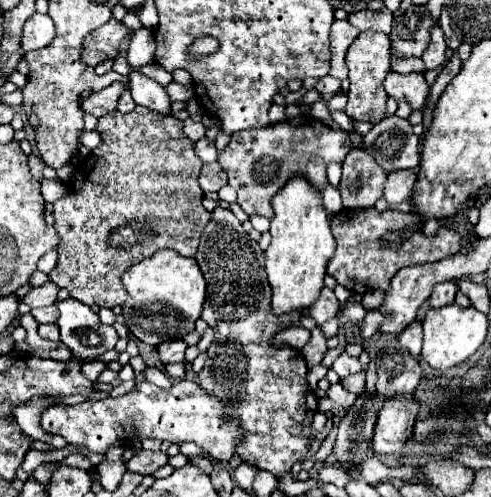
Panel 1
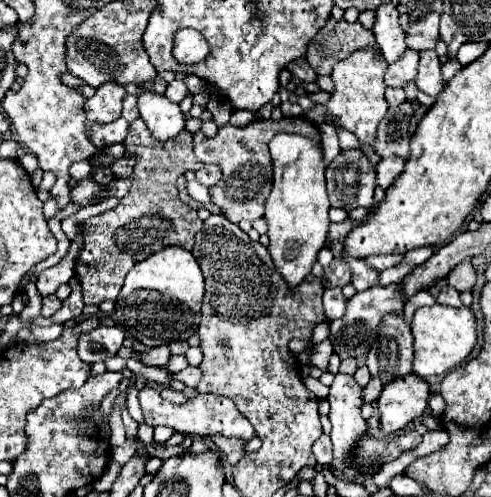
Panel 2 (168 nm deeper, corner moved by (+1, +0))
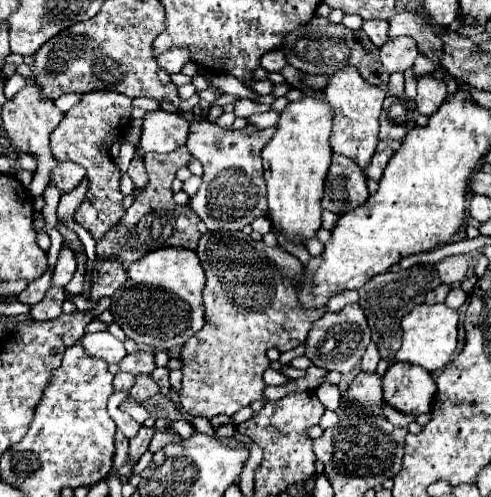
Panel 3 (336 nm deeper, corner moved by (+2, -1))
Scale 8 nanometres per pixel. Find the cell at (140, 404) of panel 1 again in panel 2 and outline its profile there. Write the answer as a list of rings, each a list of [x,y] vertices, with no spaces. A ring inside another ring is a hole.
[[[144,386],[138,392],[138,400],[142,406],[144,422],[152,428],[156,426],[170,426],[176,432],[192,438],[208,438],[212,440],[214,436],[226,436],[226,438],[240,438],[240,440],[252,440],[256,436],[254,426],[234,408],[234,402],[230,398],[218,396],[218,394],[196,394],[188,398],[184,404],[172,404],[160,396],[160,392],[152,386]]]

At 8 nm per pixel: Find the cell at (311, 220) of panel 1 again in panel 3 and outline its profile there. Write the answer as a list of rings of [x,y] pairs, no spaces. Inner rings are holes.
[[[303,95],[299,101],[291,101],[279,113],[275,135],[261,151],[273,225],[297,243],[301,243],[305,237],[315,237],[317,229],[321,227],[323,183],[333,157],[329,145],[331,121],[333,109],[325,99]]]

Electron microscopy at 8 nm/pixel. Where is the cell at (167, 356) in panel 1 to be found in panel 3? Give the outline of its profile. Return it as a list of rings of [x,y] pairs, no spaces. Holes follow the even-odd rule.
[[[137,351],[133,355],[127,355],[121,363],[119,363],[121,371],[127,373],[151,373],[155,369],[155,361],[153,361],[153,353],[145,353],[145,351]]]

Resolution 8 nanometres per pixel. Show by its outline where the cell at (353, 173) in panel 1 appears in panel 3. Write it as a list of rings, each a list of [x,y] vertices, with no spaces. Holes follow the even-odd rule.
[[[333,155],[327,179],[325,193],[321,199],[323,211],[331,211],[335,215],[343,215],[359,205],[363,205],[369,197],[363,171],[347,157]]]

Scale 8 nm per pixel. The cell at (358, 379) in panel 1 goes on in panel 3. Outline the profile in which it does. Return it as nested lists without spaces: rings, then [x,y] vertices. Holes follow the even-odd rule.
[[[371,341],[371,345],[367,347],[367,351],[365,351],[363,359],[361,359],[361,371],[375,371],[379,359],[381,359],[379,349],[377,349],[377,345],[373,345],[373,341]]]

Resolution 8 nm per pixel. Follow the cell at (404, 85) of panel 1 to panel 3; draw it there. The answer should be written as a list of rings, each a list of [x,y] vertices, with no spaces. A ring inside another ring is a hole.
[[[413,37],[389,39],[389,41],[385,41],[385,45],[379,51],[381,51],[381,63],[387,73],[405,71],[407,67],[413,65],[413,61],[419,55],[417,43],[413,41]]]

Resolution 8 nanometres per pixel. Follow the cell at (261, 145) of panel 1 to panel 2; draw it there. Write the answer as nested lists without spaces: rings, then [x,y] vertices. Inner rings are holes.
[[[282,118],[278,122],[274,120],[254,120],[248,126],[236,128],[236,126],[224,126],[218,130],[214,138],[202,136],[198,132],[194,136],[194,154],[204,164],[218,164],[224,172],[224,184],[216,184],[210,194],[212,202],[224,208],[226,218],[232,222],[242,220],[258,220],[264,218],[264,200],[270,194],[272,184],[272,160],[268,152],[268,140],[280,132],[294,132],[302,134],[306,138],[312,138],[314,142],[322,144],[322,136],[316,128],[316,124],[304,120],[304,118]]]

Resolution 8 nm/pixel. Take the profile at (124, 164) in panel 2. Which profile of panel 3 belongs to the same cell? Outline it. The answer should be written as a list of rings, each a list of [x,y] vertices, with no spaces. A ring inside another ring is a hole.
[[[163,109],[151,111],[143,117],[143,133],[139,149],[143,153],[171,153],[185,145],[189,133],[189,123],[179,113],[169,113]]]

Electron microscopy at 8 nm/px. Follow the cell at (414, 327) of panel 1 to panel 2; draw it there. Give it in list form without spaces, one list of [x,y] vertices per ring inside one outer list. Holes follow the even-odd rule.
[[[428,290],[414,294],[414,296],[406,302],[406,306],[404,306],[404,320],[406,320],[406,324],[410,324],[410,320],[414,318],[414,312],[416,312],[418,308],[426,306],[426,304],[436,304],[436,298],[434,298],[432,294],[428,294]]]

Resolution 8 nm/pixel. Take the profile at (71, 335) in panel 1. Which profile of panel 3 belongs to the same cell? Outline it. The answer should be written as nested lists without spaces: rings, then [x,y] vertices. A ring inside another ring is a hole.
[[[109,331],[89,333],[83,337],[83,345],[89,355],[105,359],[107,363],[119,363],[127,353],[119,339],[115,339]]]

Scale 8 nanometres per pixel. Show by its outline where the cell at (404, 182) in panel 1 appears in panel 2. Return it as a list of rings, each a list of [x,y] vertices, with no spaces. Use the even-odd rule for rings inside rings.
[[[386,158],[376,164],[376,176],[378,176],[378,186],[382,190],[388,190],[392,182],[402,174],[404,170],[404,160],[402,158]]]

